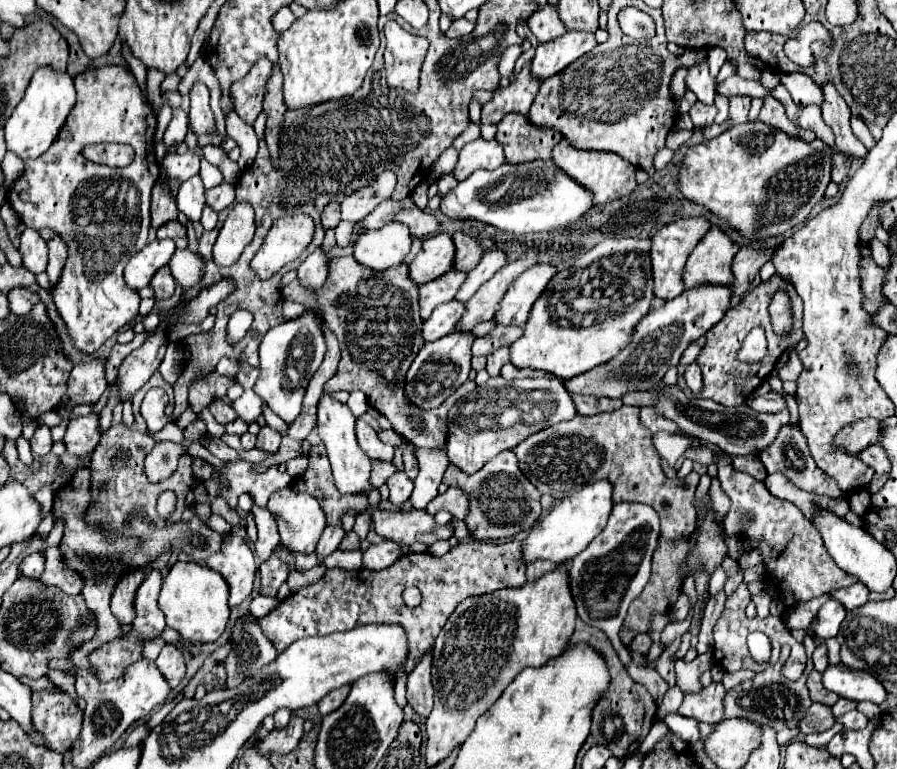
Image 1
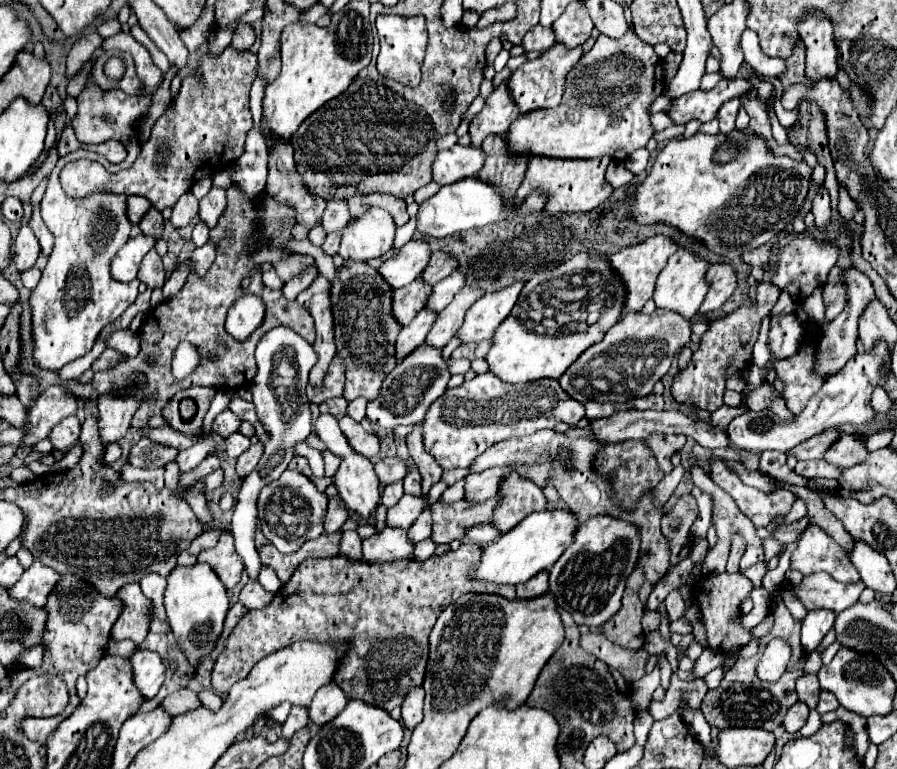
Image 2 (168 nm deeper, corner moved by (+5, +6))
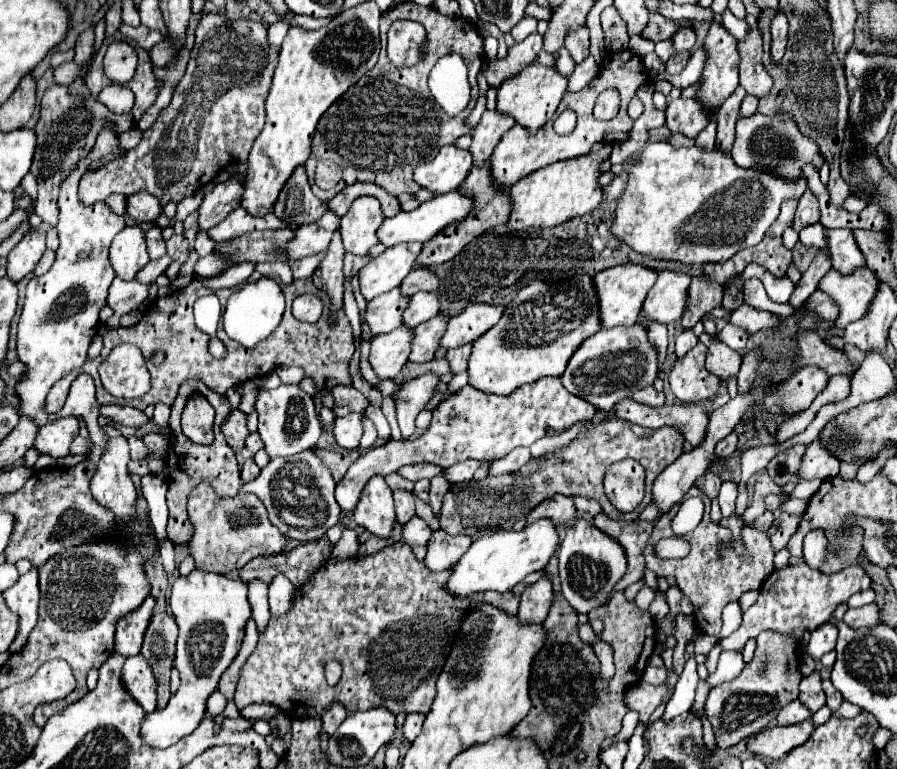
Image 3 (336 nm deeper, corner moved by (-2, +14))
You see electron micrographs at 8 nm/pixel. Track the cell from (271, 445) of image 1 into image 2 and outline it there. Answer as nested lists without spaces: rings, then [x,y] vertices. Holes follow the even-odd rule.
[[[262,442],[252,444],[252,446],[238,458],[236,474],[238,474],[238,476],[248,476],[248,472],[258,464],[258,460],[260,460],[262,454],[264,454],[264,444],[262,444]]]

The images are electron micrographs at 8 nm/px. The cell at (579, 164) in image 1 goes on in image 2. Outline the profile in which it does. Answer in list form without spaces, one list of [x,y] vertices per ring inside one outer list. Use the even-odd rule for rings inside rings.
[[[532,156],[528,162],[526,178],[516,192],[516,200],[520,202],[530,190],[540,188],[552,194],[546,210],[556,212],[588,212],[598,208],[614,188],[606,182],[606,168],[610,164],[608,156],[592,158],[592,160],[548,160],[548,156]]]

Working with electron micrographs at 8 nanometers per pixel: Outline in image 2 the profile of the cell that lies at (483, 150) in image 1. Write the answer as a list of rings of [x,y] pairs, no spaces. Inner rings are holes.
[[[454,144],[450,150],[436,154],[432,164],[432,180],[440,186],[452,184],[466,176],[476,176],[484,166],[484,150]]]

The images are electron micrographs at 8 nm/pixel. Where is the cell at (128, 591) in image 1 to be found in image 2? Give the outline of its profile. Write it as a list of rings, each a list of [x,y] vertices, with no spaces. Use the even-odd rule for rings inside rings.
[[[126,584],[124,588],[120,588],[120,592],[116,594],[120,596],[120,600],[124,600],[124,610],[120,612],[114,628],[112,628],[112,638],[114,640],[132,640],[136,644],[140,644],[146,634],[148,634],[148,598],[142,594],[140,584]]]

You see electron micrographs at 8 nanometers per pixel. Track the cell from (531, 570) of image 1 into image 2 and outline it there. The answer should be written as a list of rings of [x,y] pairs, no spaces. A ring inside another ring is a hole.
[[[540,572],[540,576],[532,576],[532,580],[528,580],[528,584],[516,586],[518,598],[536,598],[546,592],[548,592],[548,572]]]

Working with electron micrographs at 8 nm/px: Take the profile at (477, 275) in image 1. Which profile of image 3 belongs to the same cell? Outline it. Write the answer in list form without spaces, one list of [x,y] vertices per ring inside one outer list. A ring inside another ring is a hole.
[[[417,292],[411,296],[407,310],[403,312],[403,326],[415,328],[421,322],[431,320],[439,312],[439,296],[435,292]]]

